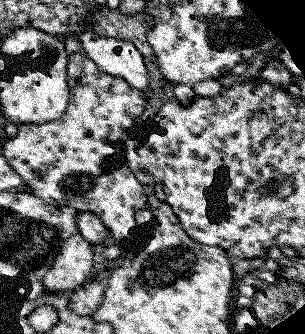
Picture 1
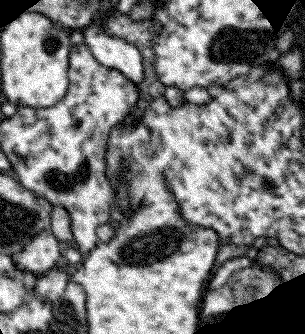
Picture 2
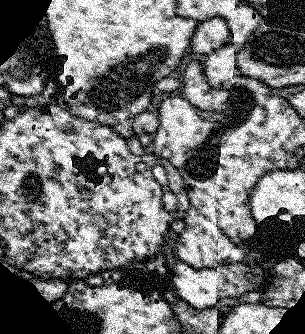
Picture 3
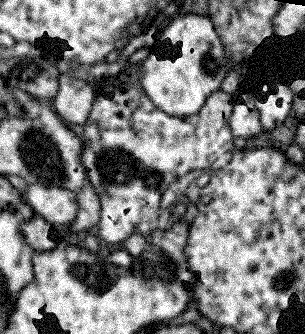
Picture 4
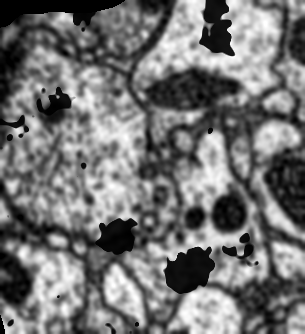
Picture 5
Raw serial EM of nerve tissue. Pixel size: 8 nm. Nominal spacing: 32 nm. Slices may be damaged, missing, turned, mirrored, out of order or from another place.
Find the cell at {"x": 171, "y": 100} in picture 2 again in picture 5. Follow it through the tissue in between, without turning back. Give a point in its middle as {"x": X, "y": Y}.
{"x": 81, "y": 244}

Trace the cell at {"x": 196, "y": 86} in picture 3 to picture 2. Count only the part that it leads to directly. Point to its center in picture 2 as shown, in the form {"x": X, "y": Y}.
{"x": 61, "y": 218}

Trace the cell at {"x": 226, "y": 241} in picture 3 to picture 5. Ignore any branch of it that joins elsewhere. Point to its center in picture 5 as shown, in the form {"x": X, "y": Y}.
{"x": 122, "y": 293}

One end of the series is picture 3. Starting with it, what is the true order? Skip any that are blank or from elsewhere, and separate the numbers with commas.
3, 4, 5, 1, 2

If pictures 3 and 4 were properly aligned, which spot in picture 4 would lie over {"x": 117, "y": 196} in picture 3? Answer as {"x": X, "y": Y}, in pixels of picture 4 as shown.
{"x": 246, "y": 206}

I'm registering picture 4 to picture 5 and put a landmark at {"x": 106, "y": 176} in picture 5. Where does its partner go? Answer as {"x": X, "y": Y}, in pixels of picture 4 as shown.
{"x": 243, "y": 206}

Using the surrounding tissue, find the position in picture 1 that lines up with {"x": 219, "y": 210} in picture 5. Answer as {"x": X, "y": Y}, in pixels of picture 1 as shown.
{"x": 88, "y": 180}

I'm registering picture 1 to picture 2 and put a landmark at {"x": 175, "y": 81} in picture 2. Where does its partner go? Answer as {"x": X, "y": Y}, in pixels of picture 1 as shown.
{"x": 181, "y": 80}

